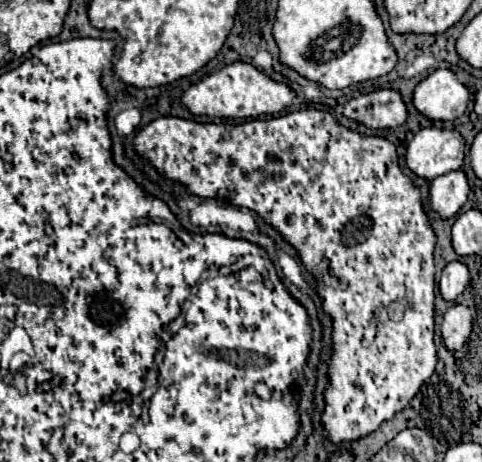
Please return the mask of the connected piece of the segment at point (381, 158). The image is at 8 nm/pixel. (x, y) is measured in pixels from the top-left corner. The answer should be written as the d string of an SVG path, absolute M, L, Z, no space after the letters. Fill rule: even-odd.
M310 108L310 110L290 112L286 116L278 116L278 118L270 118L270 120L248 120L242 124L214 124L214 122L200 124L196 120L162 116L138 132L138 136L134 138L134 146L136 146L138 154L146 156L152 162L152 166L156 166L156 170L160 170L162 174L166 174L172 180L186 184L192 194L202 196L202 198L220 198L220 200L230 202L234 206L256 210L268 224L272 224L274 228L280 230L280 234L300 252L300 258L302 258L306 270L310 270L316 276L318 292L324 300L324 310L330 316L334 316L334 354L332 354L332 364L330 364L330 386L324 394L326 396L326 408L322 412L322 424L326 428L324 436L332 444L340 446L342 442L358 440L358 438L366 436L368 432L374 432L384 420L392 418L396 412L400 412L402 408L406 408L410 404L410 400L420 390L420 386L434 374L434 366L436 366L436 348L434 348L434 328L436 328L436 324L434 324L434 298L436 298L434 246L436 246L436 234L430 226L428 214L424 212L422 194L420 194L418 186L414 184L414 180L400 170L398 152L390 140L386 140L382 136L358 134L358 132L342 126L340 122L336 122L336 118L330 112ZM324 260L330 262L330 276L328 278L324 278L324 272L322 272ZM336 298L348 298L346 302L354 302L354 304L346 304L348 308L344 308L342 314L336 314ZM378 308L384 308L384 320L380 318L376 322L376 338L378 340L364 346L362 344L362 332L372 322Z

